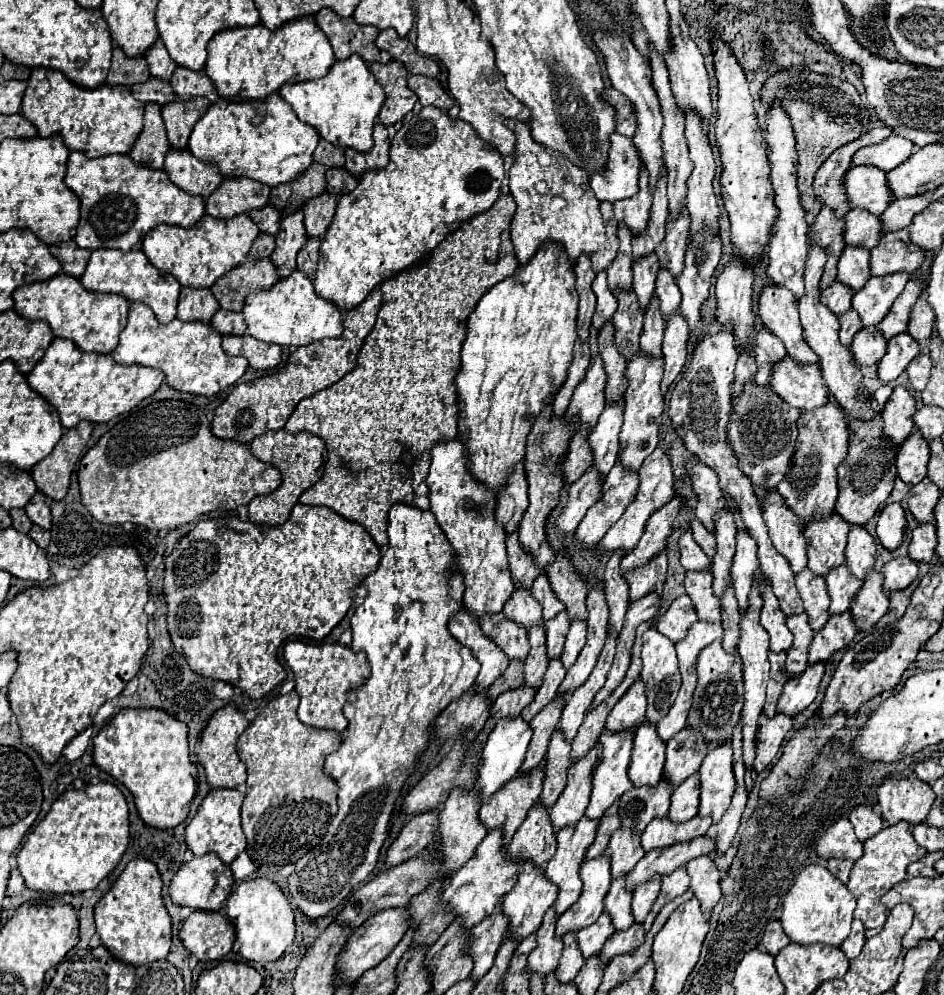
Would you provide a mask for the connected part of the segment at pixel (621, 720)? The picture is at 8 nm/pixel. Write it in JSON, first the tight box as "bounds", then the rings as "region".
{"bounds":[605,679,645,731],"region":[[[637,679],[625,695],[619,699],[619,703],[611,709],[605,727],[609,731],[623,731],[629,727],[635,727],[637,723],[645,721],[645,691],[643,691],[643,681]]]}

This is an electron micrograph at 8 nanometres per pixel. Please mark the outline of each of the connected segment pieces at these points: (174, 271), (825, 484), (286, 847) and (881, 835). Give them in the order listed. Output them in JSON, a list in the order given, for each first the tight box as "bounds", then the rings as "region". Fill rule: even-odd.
[{"bounds":[143,215,259,289],"region":[[[203,215],[193,229],[157,225],[143,239],[143,253],[157,267],[161,275],[173,275],[181,287],[209,289],[227,271],[245,263],[253,241],[259,237],[259,229],[247,215],[237,215],[231,221],[219,221],[211,215]]]},{"bounds":[777,395,847,525],"region":[[[829,395],[827,405],[815,409],[815,411],[803,411],[799,415],[799,435],[797,435],[797,449],[791,457],[791,467],[787,469],[785,479],[779,483],[777,491],[783,495],[783,501],[799,519],[807,525],[811,519],[825,519],[835,507],[837,499],[837,465],[847,455],[847,419],[839,403],[835,403]]]},{"bounds":[237,691,341,867],"region":[[[295,691],[273,697],[237,741],[237,755],[247,767],[247,795],[241,809],[241,821],[247,837],[247,853],[257,867],[299,861],[317,845],[317,835],[325,835],[333,815],[337,813],[337,785],[323,773],[323,761],[331,751],[339,749],[341,737],[335,731],[305,727],[297,719],[297,705],[299,697]]]},{"bounds":[847,821,927,927],"region":[[[903,821],[897,825],[881,829],[877,835],[867,839],[863,845],[865,845],[865,853],[861,859],[855,861],[847,889],[851,889],[853,897],[857,899],[855,917],[861,919],[865,927],[883,927],[885,917],[887,917],[887,909],[881,903],[881,897],[891,887],[895,887],[897,883],[907,879],[907,867],[913,861],[919,861],[927,853],[927,849],[915,843],[911,829],[909,829],[909,823],[903,823]]]}]

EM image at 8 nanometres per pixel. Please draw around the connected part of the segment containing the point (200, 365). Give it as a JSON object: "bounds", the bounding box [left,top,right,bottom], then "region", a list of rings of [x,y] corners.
{"bounds":[111,303,247,397],"region":[[[131,303],[127,325],[121,331],[119,345],[111,355],[121,365],[145,365],[161,369],[169,387],[181,393],[205,397],[211,397],[221,389],[233,385],[237,379],[243,377],[247,369],[247,359],[225,355],[225,351],[221,349],[221,335],[213,331],[211,325],[195,321],[183,323],[179,319],[163,325],[143,303]]]}

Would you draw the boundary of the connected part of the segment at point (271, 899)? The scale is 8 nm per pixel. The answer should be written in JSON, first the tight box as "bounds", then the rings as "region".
{"bounds":[225,879,295,961],"region":[[[247,879],[239,883],[227,901],[225,915],[235,927],[235,941],[239,943],[239,953],[247,961],[277,961],[295,939],[293,909],[283,891],[269,879]]]}

